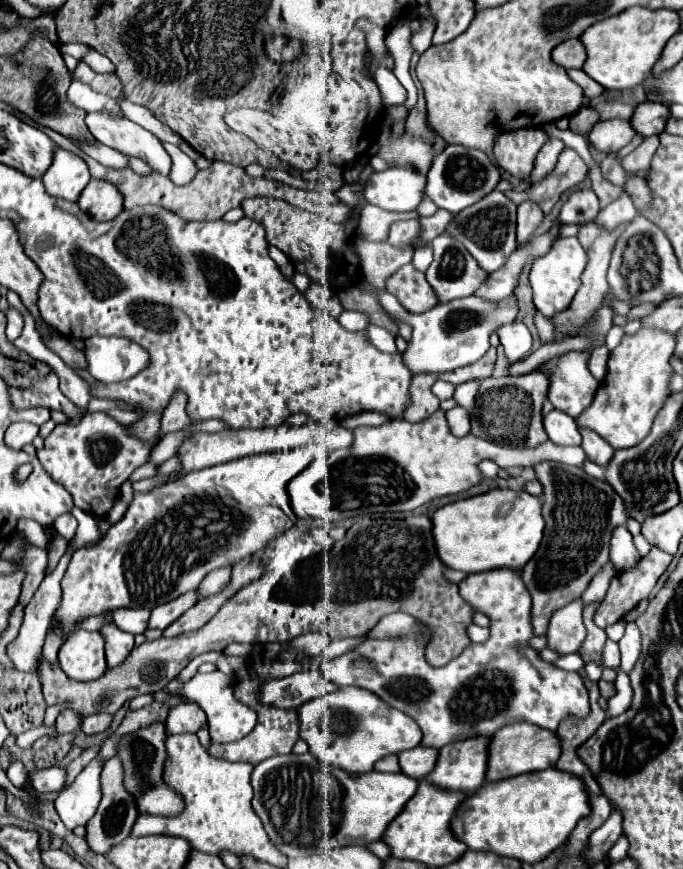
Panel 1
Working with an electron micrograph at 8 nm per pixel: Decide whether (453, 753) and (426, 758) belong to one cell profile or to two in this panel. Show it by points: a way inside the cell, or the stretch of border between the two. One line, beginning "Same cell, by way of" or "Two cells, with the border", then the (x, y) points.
Two cells, with the border (424, 779), (435, 768), (436, 760), (439, 756), (439, 749)

